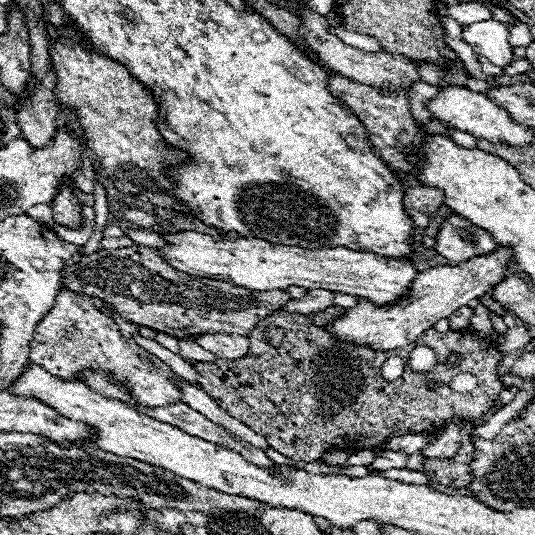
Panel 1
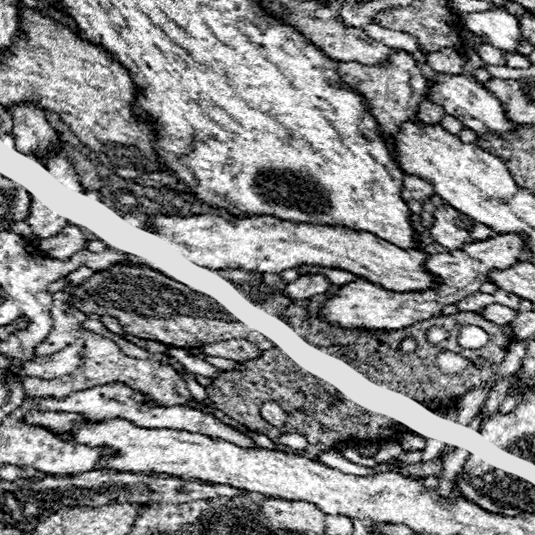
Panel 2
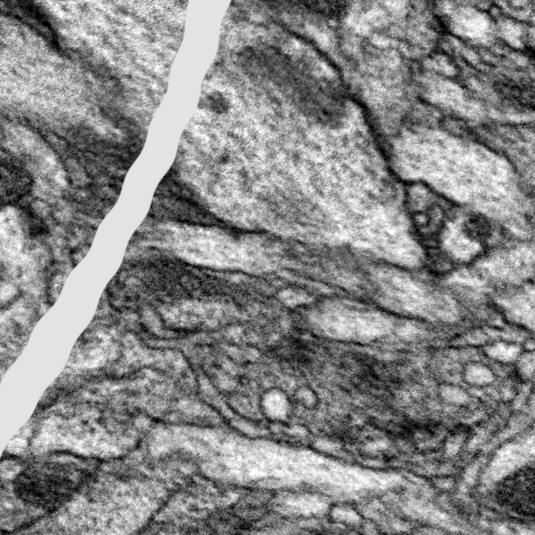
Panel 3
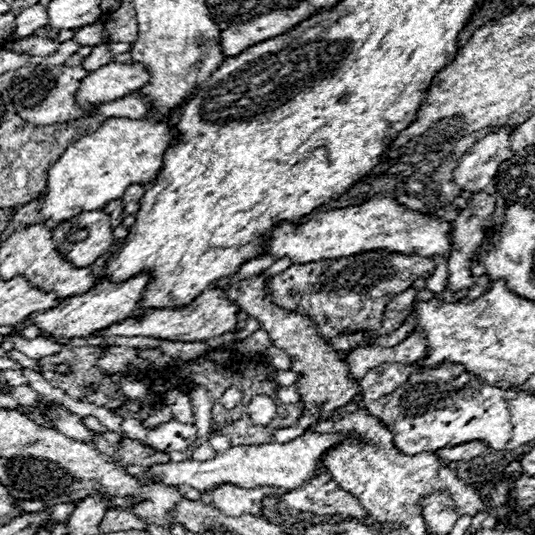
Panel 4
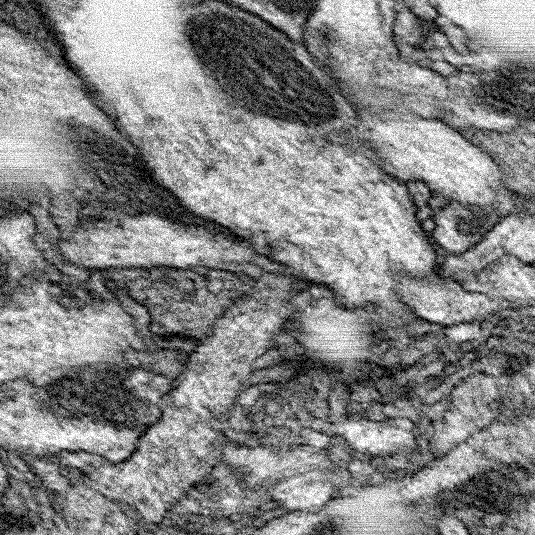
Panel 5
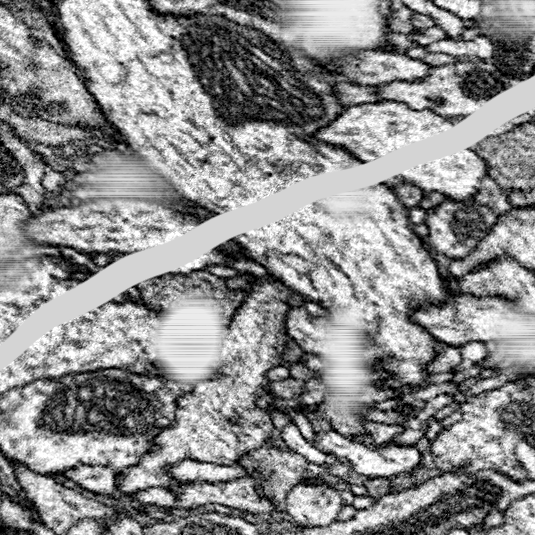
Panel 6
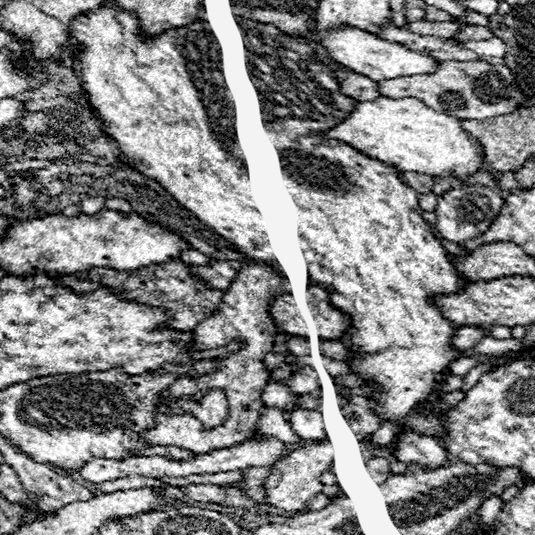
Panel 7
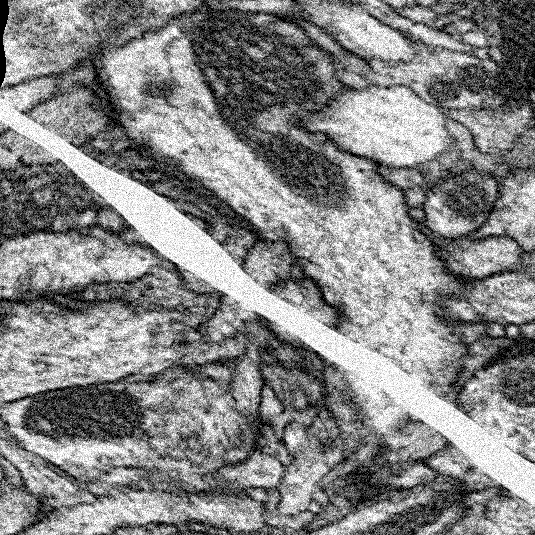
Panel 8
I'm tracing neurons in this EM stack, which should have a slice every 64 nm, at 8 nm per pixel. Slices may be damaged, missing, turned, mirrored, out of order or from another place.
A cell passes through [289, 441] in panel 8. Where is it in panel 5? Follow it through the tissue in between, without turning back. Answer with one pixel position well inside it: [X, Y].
[372, 438]

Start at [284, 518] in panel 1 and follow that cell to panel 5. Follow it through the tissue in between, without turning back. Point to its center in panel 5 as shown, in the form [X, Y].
[310, 492]

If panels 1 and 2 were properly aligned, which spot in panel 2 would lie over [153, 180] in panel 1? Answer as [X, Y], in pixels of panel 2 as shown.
[158, 164]

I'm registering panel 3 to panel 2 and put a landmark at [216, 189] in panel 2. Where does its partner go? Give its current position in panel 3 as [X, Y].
[225, 204]

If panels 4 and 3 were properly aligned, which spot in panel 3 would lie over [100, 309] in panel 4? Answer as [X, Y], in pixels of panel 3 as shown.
[437, 307]

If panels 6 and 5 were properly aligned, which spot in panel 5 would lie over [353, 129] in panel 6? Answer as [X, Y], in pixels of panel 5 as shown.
[367, 134]

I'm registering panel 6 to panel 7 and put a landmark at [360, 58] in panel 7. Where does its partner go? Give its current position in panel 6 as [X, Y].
[346, 65]

